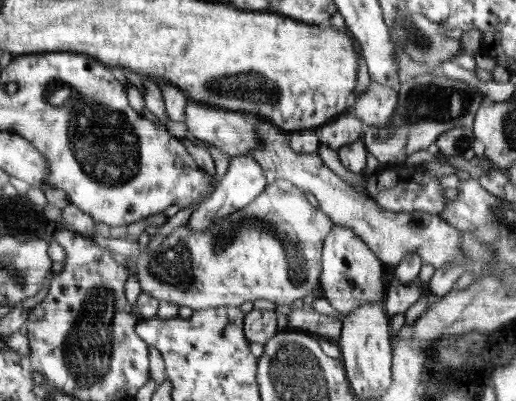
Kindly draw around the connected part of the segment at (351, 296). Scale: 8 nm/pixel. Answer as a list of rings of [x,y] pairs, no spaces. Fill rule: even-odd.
[[[334,224],[330,234],[324,240],[322,248],[322,274],[319,290],[321,295],[343,318],[363,304],[377,304],[386,298],[383,285],[383,262],[361,236],[351,228]]]

